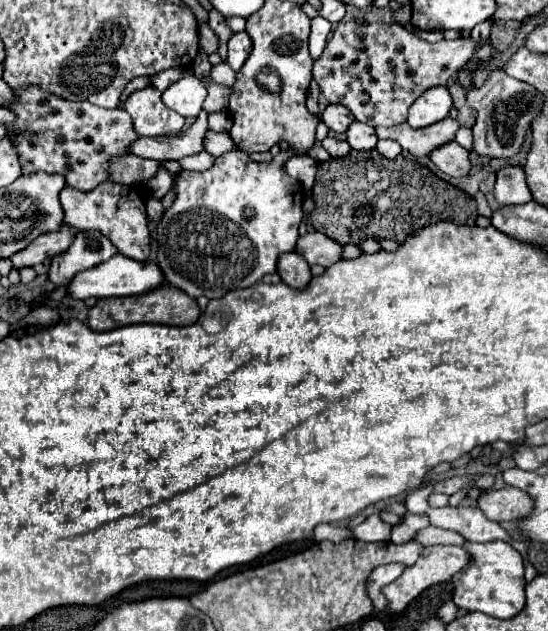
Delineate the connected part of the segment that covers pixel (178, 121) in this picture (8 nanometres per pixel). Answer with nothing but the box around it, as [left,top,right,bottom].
[123,85,185,137]

